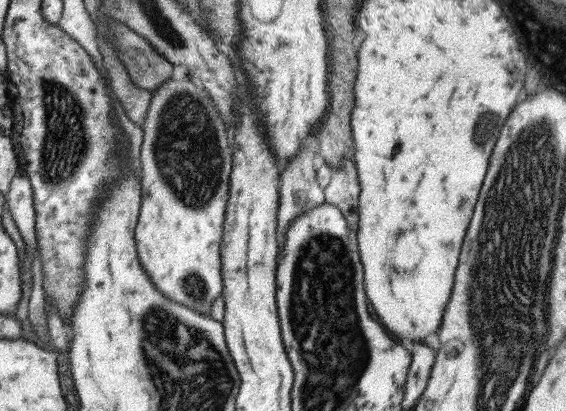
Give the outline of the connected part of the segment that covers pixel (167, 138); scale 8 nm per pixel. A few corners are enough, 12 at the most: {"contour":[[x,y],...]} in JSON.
{"contour":[[169,77],[141,129],[139,265],[210,316],[233,155]]}

